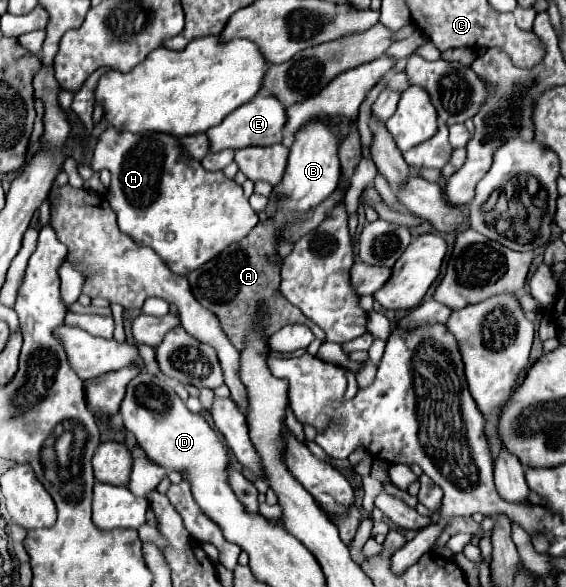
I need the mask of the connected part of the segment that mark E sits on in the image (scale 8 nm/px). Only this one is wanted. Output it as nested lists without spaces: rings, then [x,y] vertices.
[[[257,93],[249,103],[241,105],[231,115],[227,115],[219,125],[209,127],[209,131],[205,131],[209,139],[209,153],[217,153],[223,149],[243,149],[251,145],[281,143],[283,125],[285,125],[285,105],[269,93]]]

